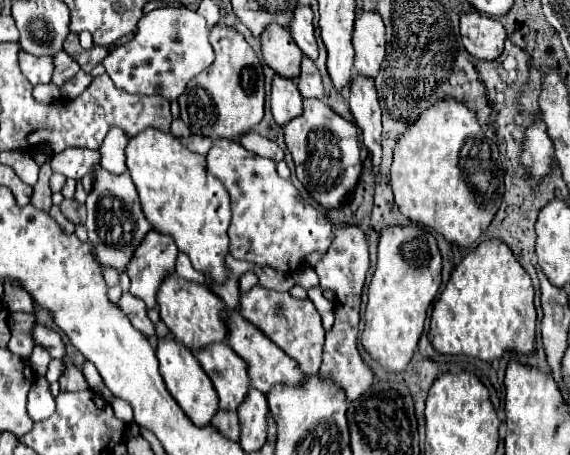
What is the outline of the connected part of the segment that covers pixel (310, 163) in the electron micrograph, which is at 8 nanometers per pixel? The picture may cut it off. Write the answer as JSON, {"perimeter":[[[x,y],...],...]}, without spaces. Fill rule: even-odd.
{"perimeter":[[[303,101],[303,107],[303,115],[283,127],[285,143],[293,155],[297,179],[303,183],[307,193],[321,207],[337,209],[355,191],[363,169],[365,157],[361,155],[359,133],[351,121],[339,117],[323,101]],[[343,177],[345,181],[341,181]]]}

